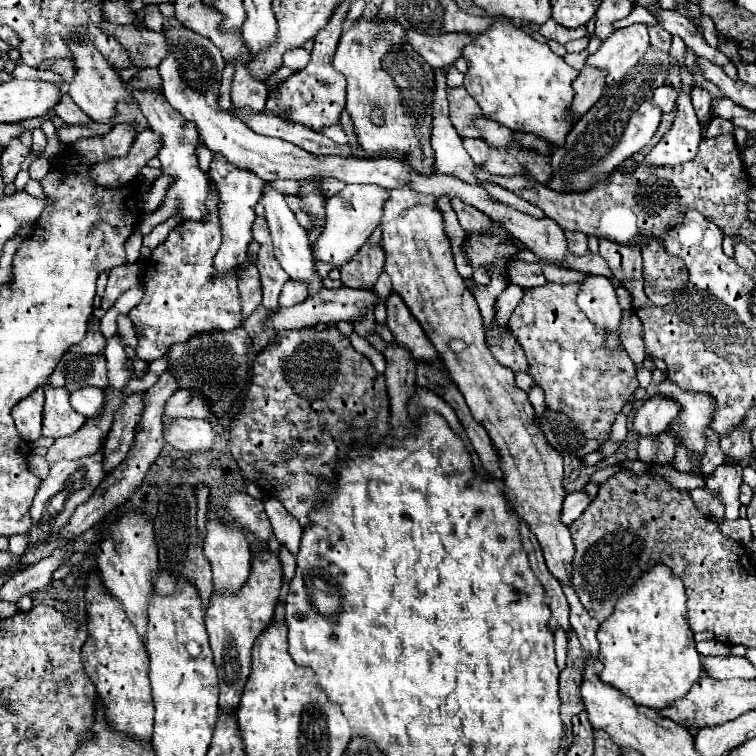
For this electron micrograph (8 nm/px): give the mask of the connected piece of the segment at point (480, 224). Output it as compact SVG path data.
M453 199L451 207L457 213L457 219L459 219L461 227L465 229L465 233L469 233L469 235L471 233L485 233L485 231L493 229L493 221L489 221L489 217L483 215L481 211L477 211L475 207L465 205L459 199Z

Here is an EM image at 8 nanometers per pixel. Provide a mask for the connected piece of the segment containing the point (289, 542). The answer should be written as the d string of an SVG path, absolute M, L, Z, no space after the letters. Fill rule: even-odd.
M269 497L265 501L265 511L271 519L273 525L273 533L277 537L277 541L281 541L293 555L297 555L299 549L299 539L303 533L303 527L299 525L299 521L287 513L287 509L273 497Z

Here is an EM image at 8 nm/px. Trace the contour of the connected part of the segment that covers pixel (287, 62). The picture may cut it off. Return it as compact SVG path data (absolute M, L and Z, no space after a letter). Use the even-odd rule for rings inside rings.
M289 49L289 51L285 51L283 65L299 71L299 69L303 69L309 63L309 59L311 57L309 57L309 53L305 49Z

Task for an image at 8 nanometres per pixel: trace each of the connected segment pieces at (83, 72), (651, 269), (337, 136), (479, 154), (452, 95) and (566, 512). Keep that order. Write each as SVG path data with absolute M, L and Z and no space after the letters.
M73 37L73 45L69 45L69 49L73 49L73 67L75 67L75 79L69 83L71 99L93 121L109 123L109 119L113 115L117 115L115 105L119 101L135 101L133 91L127 89L127 85L119 79L119 75L113 71L113 67L101 57L101 53L97 53L97 49L93 49L93 45L81 45L81 41L77 41Z
M657 241L643 247L643 279L645 295L655 305L667 305L673 301L675 291L685 287L687 275L683 275L683 261L671 257Z
M337 123L337 125L331 125L329 129L323 129L321 133L323 133L323 135L327 135L329 139L337 141L337 143L347 143L347 135L345 135L345 131L343 131L341 123Z
M467 139L467 141L463 141L463 145L477 167L481 167L489 159L489 147L483 139Z
M455 87L447 89L447 99L449 99L449 119L453 121L453 127L457 133L465 137L481 137L481 133L473 127L473 117L481 115L479 105L473 101L473 97L465 91L465 87Z
M579 491L579 493L569 493L565 497L565 505L563 505L563 511L561 511L561 521L565 525L571 525L591 503L593 499L585 493L585 491Z

